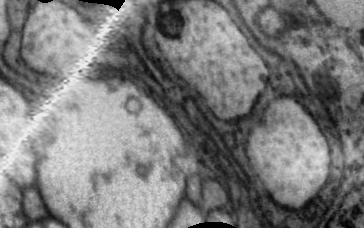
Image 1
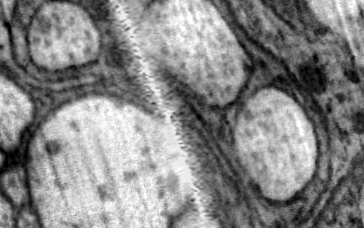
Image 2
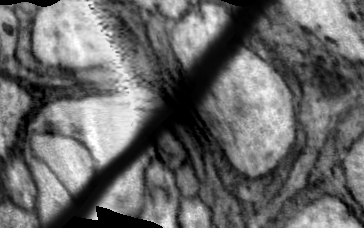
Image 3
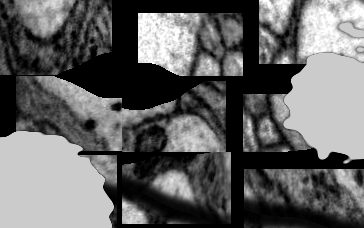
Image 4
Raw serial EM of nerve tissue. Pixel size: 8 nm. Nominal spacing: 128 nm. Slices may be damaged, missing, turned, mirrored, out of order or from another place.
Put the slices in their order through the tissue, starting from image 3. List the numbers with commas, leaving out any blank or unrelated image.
3, 2, 1, 4

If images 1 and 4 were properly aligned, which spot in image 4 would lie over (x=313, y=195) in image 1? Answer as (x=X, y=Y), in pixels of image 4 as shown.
(x=62, y=20)

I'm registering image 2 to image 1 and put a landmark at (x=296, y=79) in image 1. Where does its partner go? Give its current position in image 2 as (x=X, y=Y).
(x=285, y=75)

